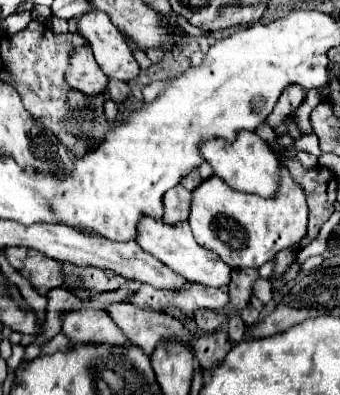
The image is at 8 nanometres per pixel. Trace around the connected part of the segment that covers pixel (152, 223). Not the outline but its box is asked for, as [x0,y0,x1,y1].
[136,219,232,287]

